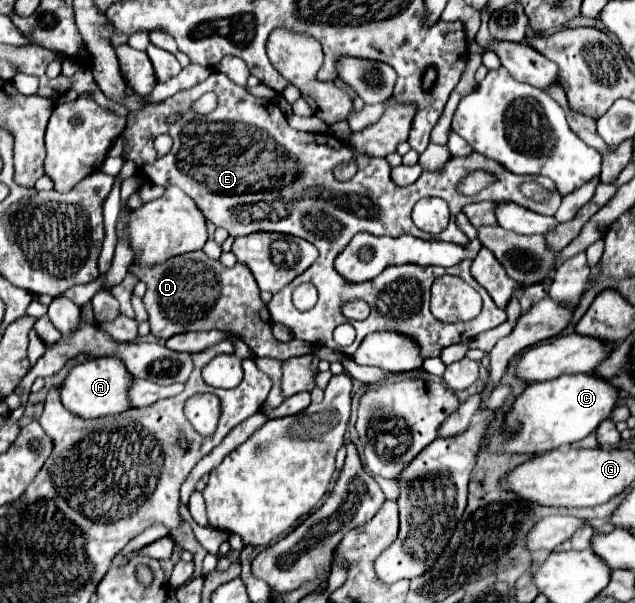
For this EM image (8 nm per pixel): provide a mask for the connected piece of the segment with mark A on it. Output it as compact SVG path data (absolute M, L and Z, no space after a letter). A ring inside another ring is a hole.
M99 357L91 361L83 361L71 369L61 387L61 401L71 413L79 413L85 419L105 417L113 413L123 413L131 407L129 389L133 383L133 375L127 371L119 357Z

